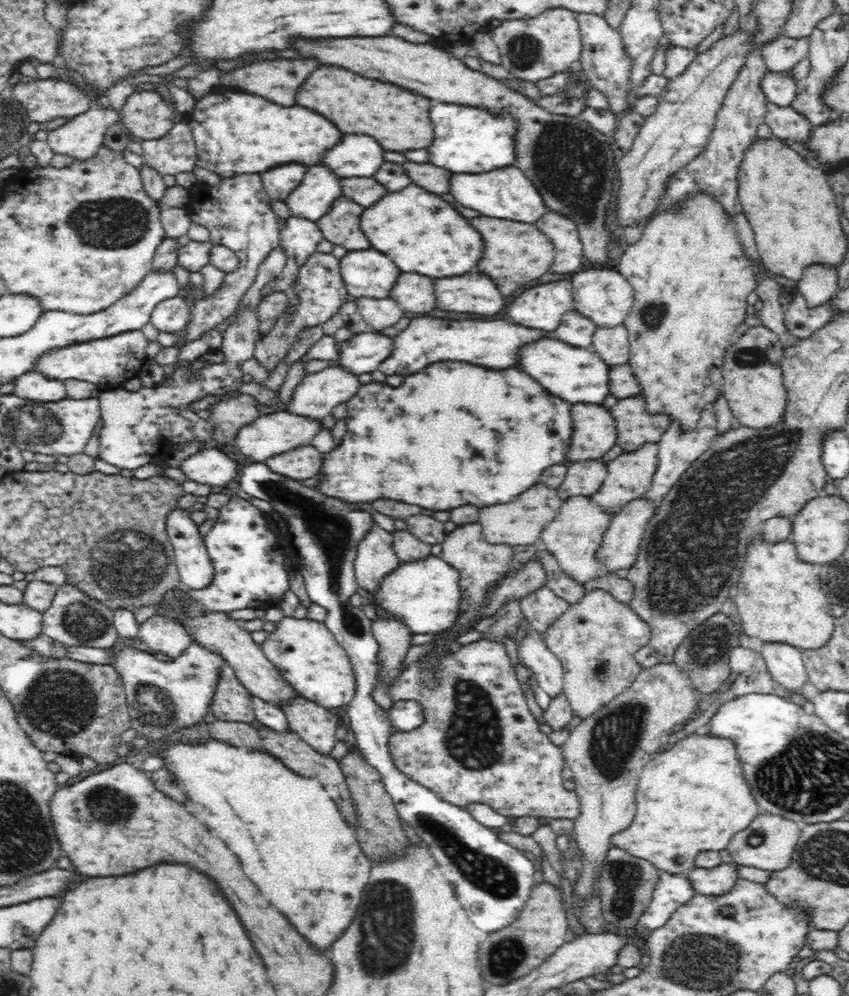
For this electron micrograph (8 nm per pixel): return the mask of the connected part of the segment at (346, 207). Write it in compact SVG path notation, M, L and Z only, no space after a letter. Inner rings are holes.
M348 198L334 199L334 206L315 223L322 236L335 246L344 246L348 251L370 249L366 236L358 226L358 216L364 208Z

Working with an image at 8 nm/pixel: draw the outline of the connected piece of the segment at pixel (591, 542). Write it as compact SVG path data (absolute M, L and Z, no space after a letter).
M587 496L568 497L563 501L558 514L544 527L540 545L558 559L566 573L570 573L576 581L584 585L590 579L608 573L595 559L594 553L597 552L612 517L612 514L604 512Z

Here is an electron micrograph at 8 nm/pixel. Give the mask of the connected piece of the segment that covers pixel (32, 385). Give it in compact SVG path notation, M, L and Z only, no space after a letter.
M38 371L26 374L25 377L21 377L14 385L15 388L12 394L21 399L48 404L67 398L64 381L49 378Z

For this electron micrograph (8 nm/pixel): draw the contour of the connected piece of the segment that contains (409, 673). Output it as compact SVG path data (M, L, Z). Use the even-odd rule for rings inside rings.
M486 638L461 645L456 654L442 658L436 689L421 686L421 668L422 662L412 662L396 682L386 687L392 702L413 700L422 707L424 715L420 726L409 731L398 730L389 738L389 752L404 776L425 786L444 802L463 808L472 803L487 804L503 816L534 816L544 822L550 819L573 821L582 815L578 793L564 788L562 770L567 767L564 749L540 730L540 722L528 708L516 667L504 645Z

